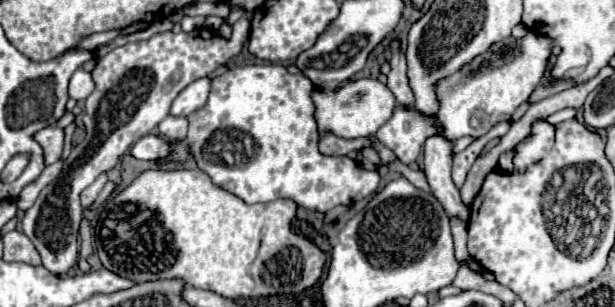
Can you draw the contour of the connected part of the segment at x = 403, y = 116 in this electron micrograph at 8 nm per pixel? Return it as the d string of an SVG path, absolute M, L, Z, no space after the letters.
M397 106L393 118L377 130L377 138L395 152L403 164L411 164L423 150L427 136L435 134L433 120L421 116L417 110Z

